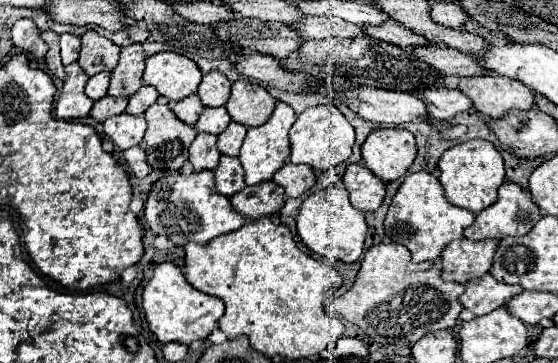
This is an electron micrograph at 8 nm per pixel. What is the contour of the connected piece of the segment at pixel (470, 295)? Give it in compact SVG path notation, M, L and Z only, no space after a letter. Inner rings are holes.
M485 275L481 279L471 279L465 285L465 293L461 295L461 303L465 309L473 311L475 315L487 315L501 305L507 305L523 287L519 285L505 285L495 281L495 277Z

